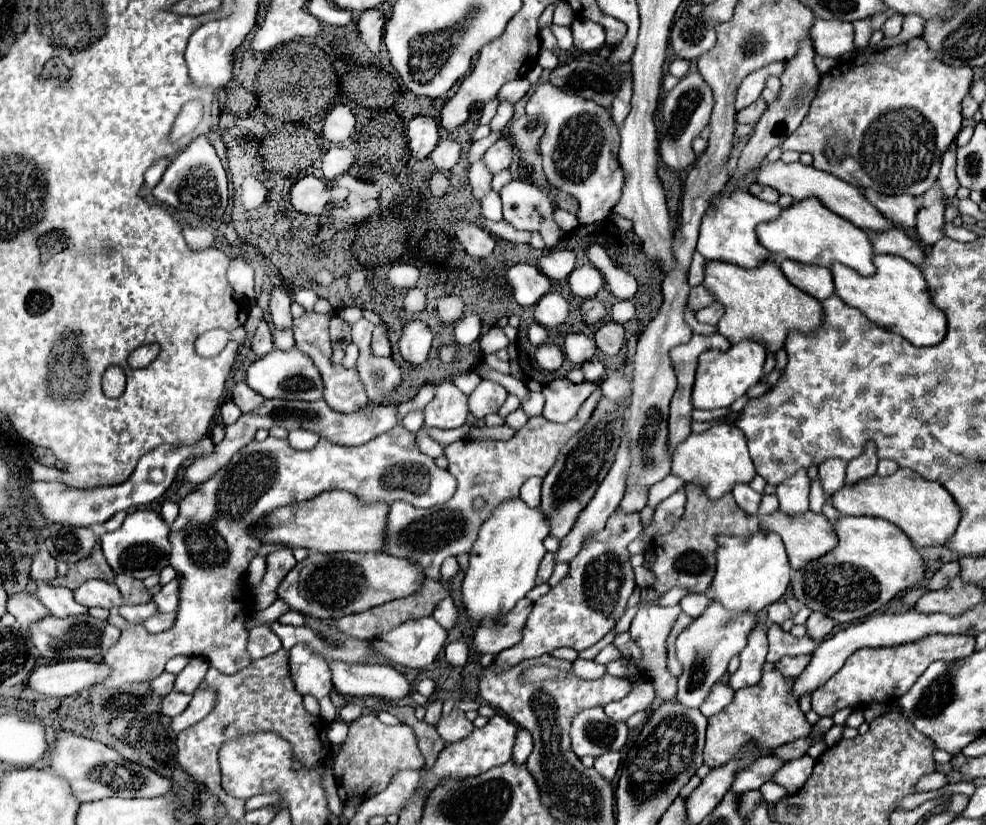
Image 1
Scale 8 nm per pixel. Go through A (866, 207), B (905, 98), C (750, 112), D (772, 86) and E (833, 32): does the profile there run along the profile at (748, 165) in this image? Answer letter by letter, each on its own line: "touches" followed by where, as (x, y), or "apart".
A: touches (757, 167)
B: touches (806, 112)
C: touches (761, 115)
D: touches (779, 91)
E: touches (812, 43)

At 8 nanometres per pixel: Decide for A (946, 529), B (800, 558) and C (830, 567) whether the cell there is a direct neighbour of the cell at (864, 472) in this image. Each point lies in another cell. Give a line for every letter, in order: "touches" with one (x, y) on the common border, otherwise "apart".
A: touches (860, 480)
B: apart
C: apart

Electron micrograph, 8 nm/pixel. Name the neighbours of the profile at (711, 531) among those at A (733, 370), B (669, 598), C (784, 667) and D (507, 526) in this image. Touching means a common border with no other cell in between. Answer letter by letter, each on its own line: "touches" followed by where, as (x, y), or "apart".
A: apart
B: touches (678, 586)
C: apart
D: apart

